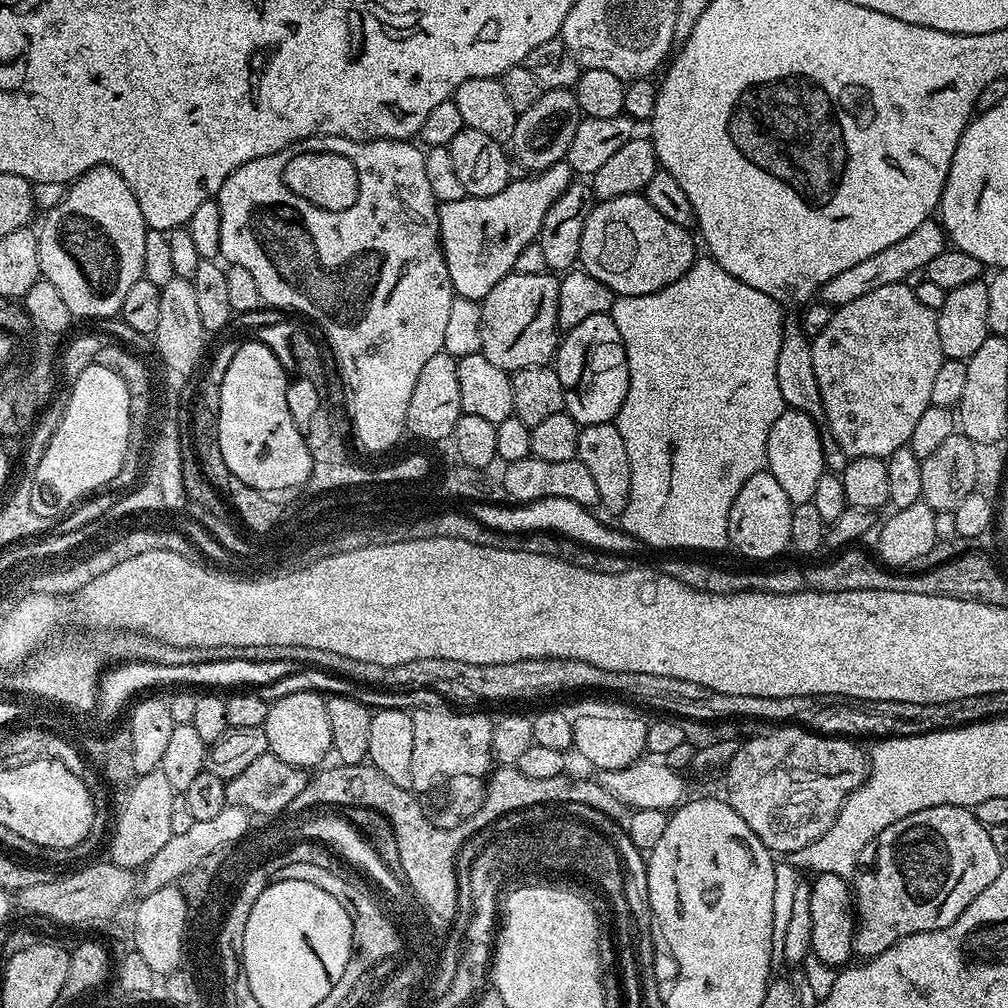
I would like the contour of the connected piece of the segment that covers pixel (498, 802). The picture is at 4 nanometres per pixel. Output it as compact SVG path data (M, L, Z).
M336 762L333 765L333 768L328 768L329 766L321 767L309 779L306 790L302 790L302 794L298 794L298 798L294 798L294 802L290 802L288 812L292 814L304 812L307 808L314 807L315 804L337 804L337 809L340 810L346 808L378 810L388 819L390 826L394 830L396 845L403 854L402 870L405 872L405 876L411 876L411 884L415 884L415 894L423 896L424 900L428 901L429 907L433 908L433 911L442 914L455 915L456 913L456 899L458 898L456 859L458 858L460 848L478 830L490 826L490 822L494 822L511 812L533 810L532 808L538 807L539 804L561 804L561 806L581 804L582 806L594 806L594 810L602 810L602 814L613 818L623 817L626 812L624 804L618 798L614 798L614 794L610 794L610 790L606 790L606 786L602 786L597 779L587 780L584 776L572 777L571 774L565 774L558 778L529 778L528 775L522 774L522 770L518 770L514 766L500 766L487 777L484 801L473 816L463 817L458 822L461 824L456 824L453 828L436 828L435 822L424 813L423 806L416 801L419 800L417 793L398 786L395 782L390 782L390 778L386 778L386 774L382 774L382 770L378 770L374 765L367 762L362 764L341 764Z

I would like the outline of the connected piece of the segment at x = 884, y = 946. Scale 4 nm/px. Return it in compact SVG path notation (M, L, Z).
M943 804L942 806L918 810L906 818L894 822L893 825L886 826L886 830L879 832L874 843L866 845L865 849L862 850L856 864L854 875L856 935L852 937L853 953L857 957L860 956L860 958L871 958L882 954L882 950L890 950L890 946L894 946L899 940L910 934L933 932L934 930L942 930L942 926L950 926L950 922L954 922L954 918L958 918L958 914L962 914L962 910L966 910L966 906L970 906L970 902L974 902L974 898L978 898L978 894L982 894L982 890L986 890L986 886L990 886L990 882L994 882L994 878L998 878L1000 873L1002 857L998 854L998 850L994 850L994 842L990 842L988 829L982 822L978 822L973 809L954 806L953 804Z

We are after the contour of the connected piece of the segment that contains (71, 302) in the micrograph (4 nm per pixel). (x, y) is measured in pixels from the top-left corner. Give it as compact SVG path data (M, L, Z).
M105 164L92 168L77 180L73 180L65 191L62 202L47 209L43 216L44 225L38 228L40 276L58 289L66 306L70 306L73 317L115 317L126 293L130 291L130 286L134 286L134 282L138 282L144 275L142 253L146 251L146 234L150 230L142 218L138 198L134 198L122 174Z

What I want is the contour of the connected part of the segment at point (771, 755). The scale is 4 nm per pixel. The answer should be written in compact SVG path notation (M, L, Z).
M780 726L777 732L764 732L761 736L752 736L748 741L741 743L737 752L730 758L726 767L728 773L728 793L726 799L728 805L735 810L739 816L746 822L746 826L750 826L750 830L754 830L754 834L758 834L758 838L762 838L762 842L774 854L791 854L802 850L803 847L809 847L816 839L822 838L824 834L831 828L831 824L838 818L839 812L843 808L848 795L854 790L858 790L865 778L868 777L868 761L869 757L859 748L859 743L853 742L848 738L837 738L835 736L825 736L817 734L804 726Z

